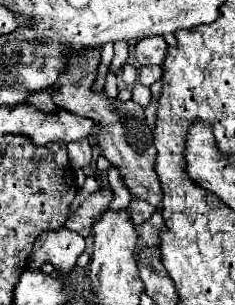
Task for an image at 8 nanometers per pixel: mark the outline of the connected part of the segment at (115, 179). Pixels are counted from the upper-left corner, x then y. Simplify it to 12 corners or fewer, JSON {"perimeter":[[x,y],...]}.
{"perimeter":[[111,167],[109,179],[115,195],[109,211],[127,209],[133,197],[121,185],[121,175]]}

